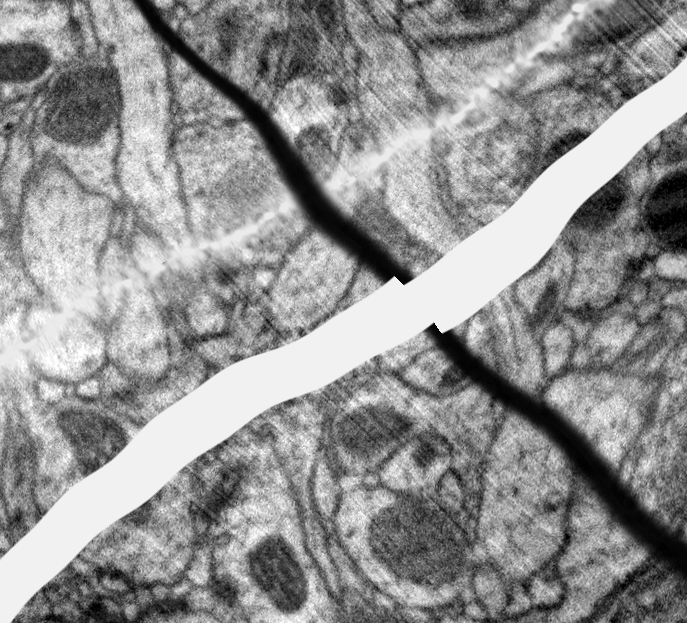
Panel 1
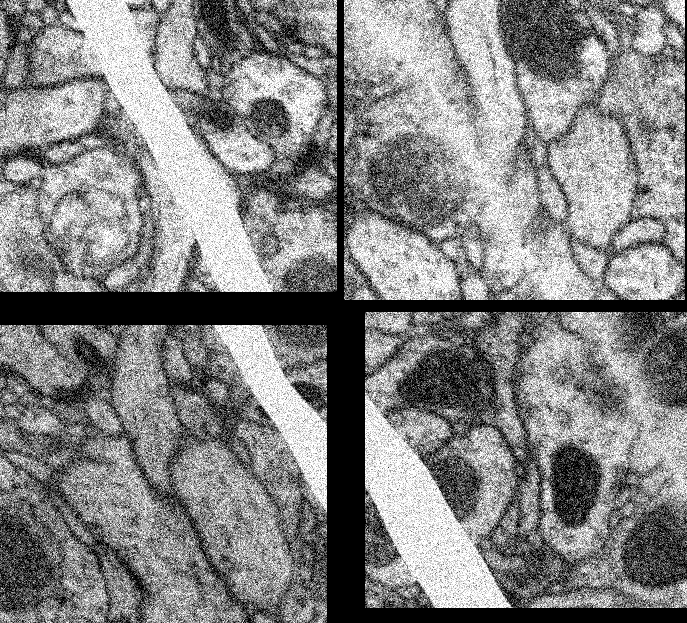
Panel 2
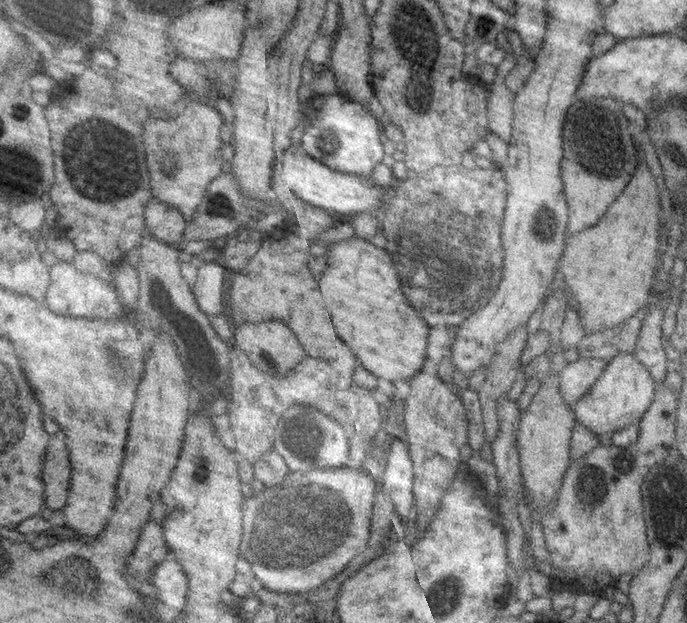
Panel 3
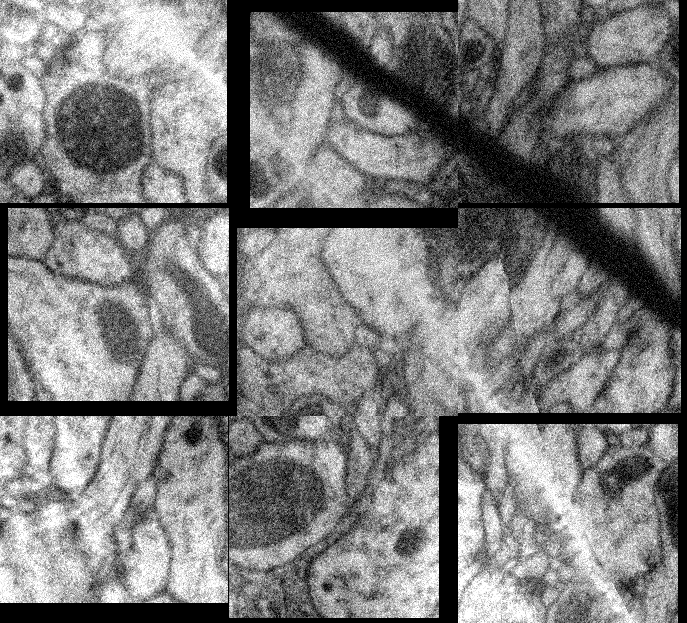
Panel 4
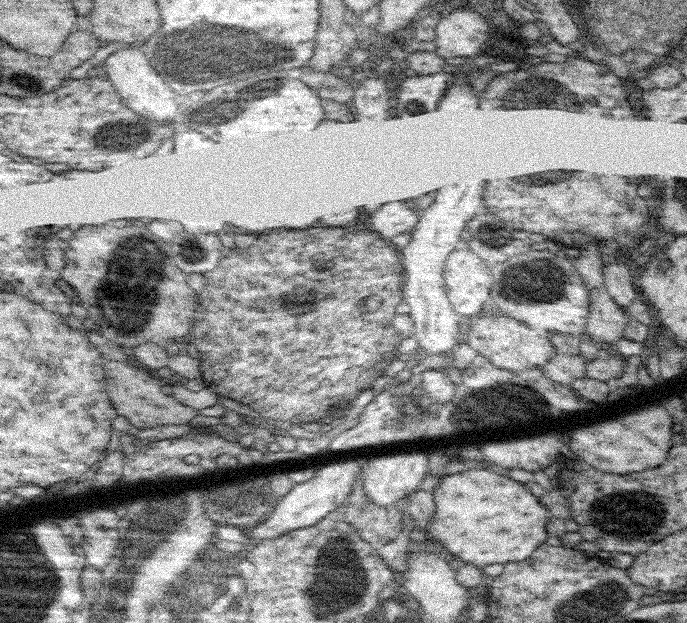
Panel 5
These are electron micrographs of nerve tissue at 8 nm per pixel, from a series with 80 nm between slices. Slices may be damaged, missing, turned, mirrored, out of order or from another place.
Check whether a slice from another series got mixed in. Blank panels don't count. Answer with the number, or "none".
5

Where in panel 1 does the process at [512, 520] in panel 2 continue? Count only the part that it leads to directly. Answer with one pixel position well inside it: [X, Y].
[353, 579]

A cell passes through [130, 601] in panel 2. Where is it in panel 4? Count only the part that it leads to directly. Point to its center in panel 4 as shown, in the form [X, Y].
[39, 428]

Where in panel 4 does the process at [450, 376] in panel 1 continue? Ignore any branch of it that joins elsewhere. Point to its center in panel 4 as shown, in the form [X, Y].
[275, 334]

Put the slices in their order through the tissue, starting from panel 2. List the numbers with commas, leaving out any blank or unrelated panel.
2, 1, 3, 4

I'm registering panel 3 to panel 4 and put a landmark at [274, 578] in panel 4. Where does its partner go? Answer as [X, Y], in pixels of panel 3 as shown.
[301, 599]

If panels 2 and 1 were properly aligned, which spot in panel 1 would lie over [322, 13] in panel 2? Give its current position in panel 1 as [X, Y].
[229, 55]

